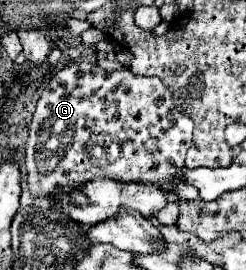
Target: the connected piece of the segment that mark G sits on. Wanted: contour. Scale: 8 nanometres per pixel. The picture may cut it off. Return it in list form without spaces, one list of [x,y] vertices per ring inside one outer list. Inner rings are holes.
[[[78,63],[58,71],[44,91],[36,105],[26,145],[28,189],[34,197],[46,199],[64,187],[70,189],[70,197],[78,205],[84,205],[86,197],[80,193],[80,187],[94,177],[150,183],[162,189],[172,189],[178,183],[176,175],[184,167],[194,123],[174,109],[174,97],[158,77],[138,77],[126,67],[104,71],[98,65]]]

